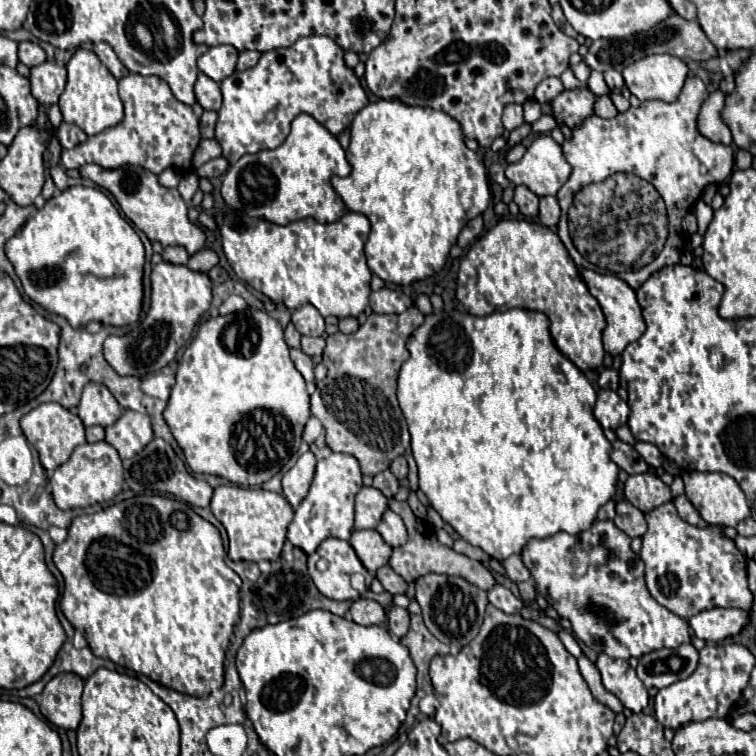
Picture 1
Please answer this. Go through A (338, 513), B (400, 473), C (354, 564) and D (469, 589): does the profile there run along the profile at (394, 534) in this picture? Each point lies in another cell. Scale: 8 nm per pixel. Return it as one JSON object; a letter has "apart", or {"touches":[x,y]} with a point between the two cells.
{"A":"apart","B":"apart","C":"apart","D":"apart"}

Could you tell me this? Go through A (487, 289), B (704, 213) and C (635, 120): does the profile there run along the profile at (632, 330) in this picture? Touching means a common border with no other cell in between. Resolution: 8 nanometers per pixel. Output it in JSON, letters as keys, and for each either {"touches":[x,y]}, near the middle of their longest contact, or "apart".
{"A":{"touches":[598,303]},"B":"apart","C":{"touches":[626,283]}}

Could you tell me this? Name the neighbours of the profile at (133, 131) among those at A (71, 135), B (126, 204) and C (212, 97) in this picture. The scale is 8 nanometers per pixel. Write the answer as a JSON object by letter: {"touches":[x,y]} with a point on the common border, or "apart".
{"A":{"touches":[77,145]},"B":{"touches":[119,167]},"C":{"touches":[200,105]}}

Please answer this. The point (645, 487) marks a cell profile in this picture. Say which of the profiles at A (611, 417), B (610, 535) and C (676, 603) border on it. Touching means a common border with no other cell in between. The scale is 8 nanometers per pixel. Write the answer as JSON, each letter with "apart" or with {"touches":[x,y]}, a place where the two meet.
{"A":"apart","B":"apart","C":{"touches":[657,507]}}

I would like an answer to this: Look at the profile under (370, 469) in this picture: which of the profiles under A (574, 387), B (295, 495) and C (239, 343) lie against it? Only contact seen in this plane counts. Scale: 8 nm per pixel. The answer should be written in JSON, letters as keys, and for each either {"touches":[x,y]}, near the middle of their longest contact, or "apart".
{"A":{"touches":[397,383]},"B":"apart","C":{"touches":[309,405]}}

